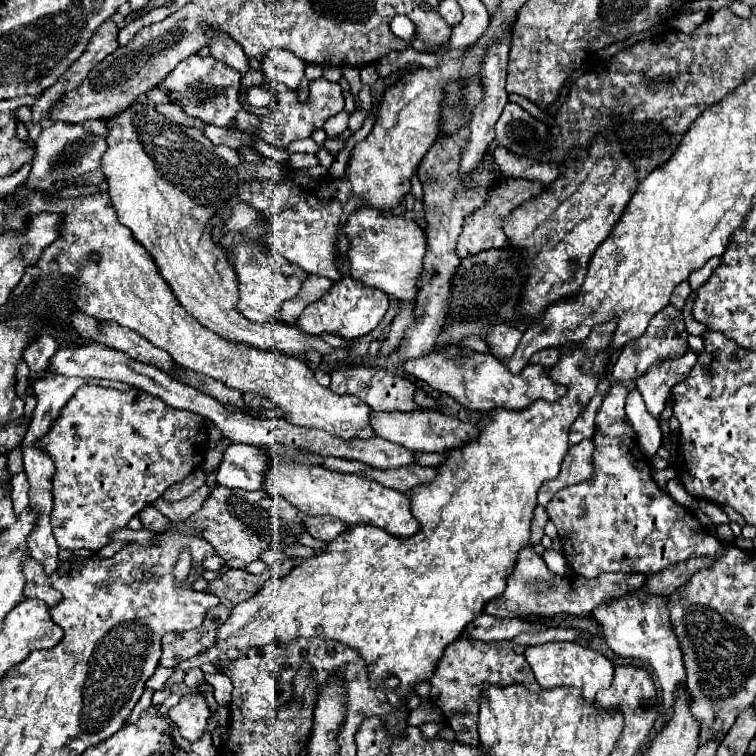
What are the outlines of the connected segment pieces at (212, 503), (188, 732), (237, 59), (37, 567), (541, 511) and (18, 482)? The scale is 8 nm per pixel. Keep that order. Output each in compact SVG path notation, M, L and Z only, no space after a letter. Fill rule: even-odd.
M216 487L202 505L202 509L194 513L188 521L171 522L152 505L145 507L139 517L143 528L155 533L164 533L170 529L184 529L186 533L190 533L194 529L200 529L202 537L214 545L216 555L226 559L226 563L234 569L246 569L252 561L260 559L260 555L266 549L272 549L272 545L276 543L298 545L298 537L306 533L300 511L292 507L286 499L270 497L264 489L244 491Z
M200 693L184 695L182 701L168 711L168 717L178 725L180 735L188 739L190 743L196 743L202 739L206 725L208 725L208 705L206 699Z
M212 33L210 35L210 51L212 55L226 63L228 67L232 67L236 73L240 73L240 77L244 77L250 71L250 61L246 57L246 53L242 51L242 47L230 39L226 33Z
M28 559L26 567L24 567L24 575L26 575L26 587L24 587L24 595L26 597L36 597L46 601L48 607L54 607L58 603L58 599L62 599L62 595L52 589L50 585L50 577L46 577L46 573L42 571L42 565L36 559Z
M538 505L534 509L534 517L532 517L532 535L530 535L530 547L538 545L540 539L544 537L544 525L548 521L548 515L546 515L546 509L542 505Z
M22 473L12 477L12 501L14 501L14 513L20 515L20 511L24 511L28 507L28 479Z

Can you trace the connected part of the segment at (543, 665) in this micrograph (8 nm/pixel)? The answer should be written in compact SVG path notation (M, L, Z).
M544 643L536 647L528 647L524 657L530 663L534 677L542 689L576 687L582 691L582 699L586 703L594 703L594 695L600 689L610 687L612 677L614 677L614 665L604 655L588 647L582 647L578 643Z

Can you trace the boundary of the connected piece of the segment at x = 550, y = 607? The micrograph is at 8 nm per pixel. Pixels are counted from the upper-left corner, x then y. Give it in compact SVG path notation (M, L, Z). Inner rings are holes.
M524 547L518 553L518 561L514 565L514 571L508 577L506 591L492 599L486 605L486 613L494 617L540 617L540 619L556 619L556 617L590 617L592 611L598 605L610 603L614 599L620 599L628 595L634 589L640 589L644 585L646 575L638 573L604 573L596 579L584 579L578 575L560 577L548 571L544 559L534 553L534 549Z

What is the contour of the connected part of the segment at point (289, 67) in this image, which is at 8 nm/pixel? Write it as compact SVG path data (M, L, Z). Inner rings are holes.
M270 49L262 59L262 71L274 79L284 83L286 87L298 91L300 81L304 77L306 63L284 49Z

